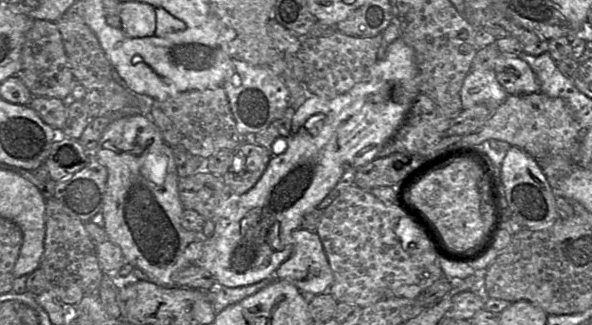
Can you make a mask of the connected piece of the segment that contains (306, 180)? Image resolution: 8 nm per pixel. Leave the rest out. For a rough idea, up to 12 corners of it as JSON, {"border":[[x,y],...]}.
{"border":[[400,37],[332,99],[307,95],[287,149],[226,192],[201,258],[218,284],[274,277],[291,234],[420,93]]}

